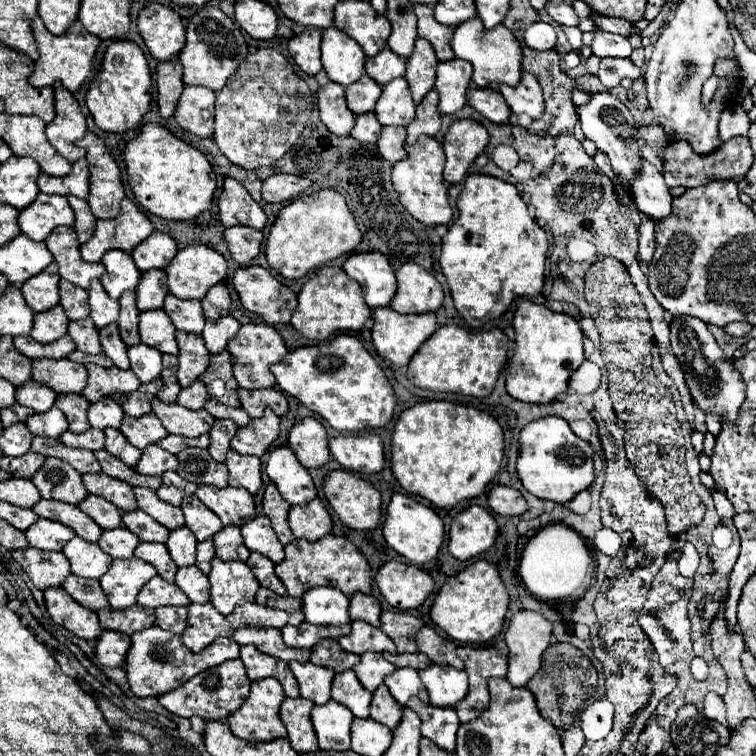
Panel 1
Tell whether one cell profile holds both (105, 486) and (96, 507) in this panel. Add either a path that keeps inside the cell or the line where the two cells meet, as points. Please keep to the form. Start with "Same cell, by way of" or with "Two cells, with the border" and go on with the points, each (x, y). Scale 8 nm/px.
Two cells, with the border (89, 495), (95, 495), (104, 498), (105, 500), (108, 500), (109, 502), (111, 502), (111, 504), (114, 504), (122, 513)

